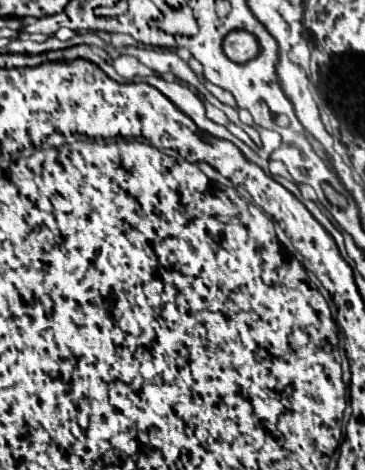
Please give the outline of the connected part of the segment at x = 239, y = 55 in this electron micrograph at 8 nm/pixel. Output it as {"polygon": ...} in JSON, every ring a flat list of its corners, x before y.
{"polygon":[[231,31,223,39,223,53,235,63,247,63,259,53,257,39,247,31]]}

